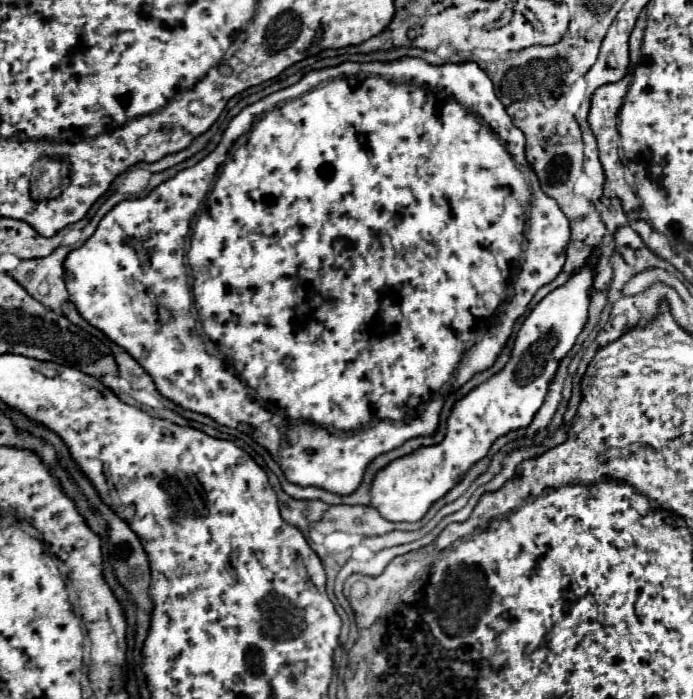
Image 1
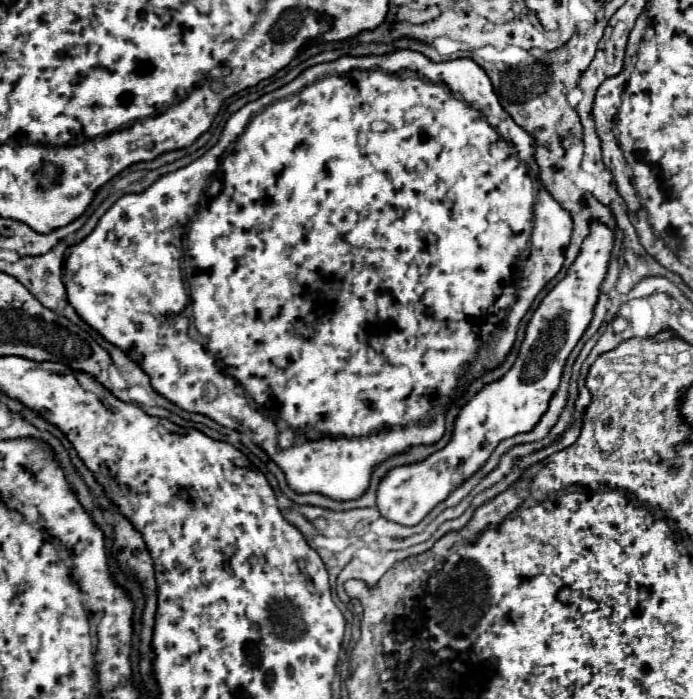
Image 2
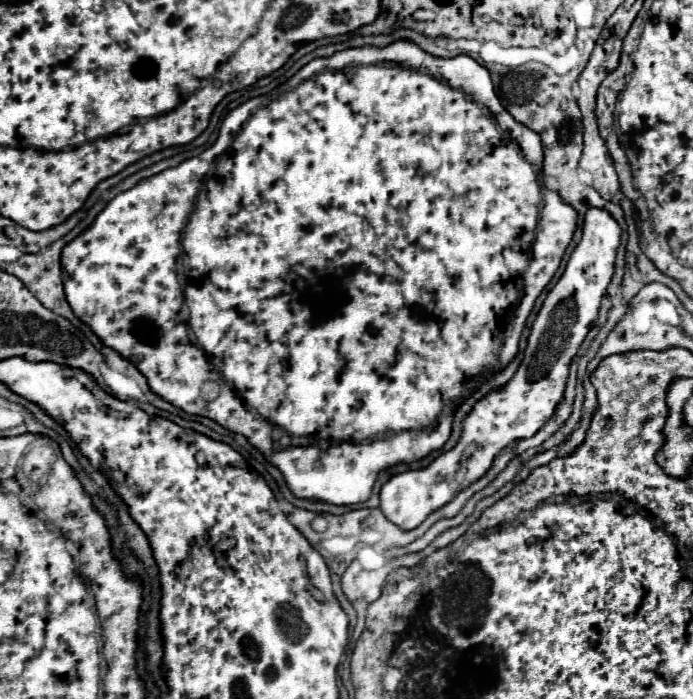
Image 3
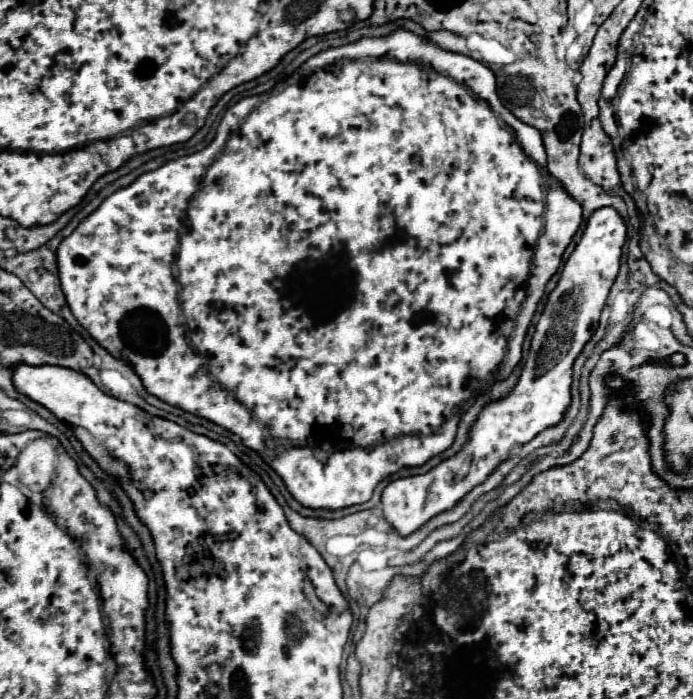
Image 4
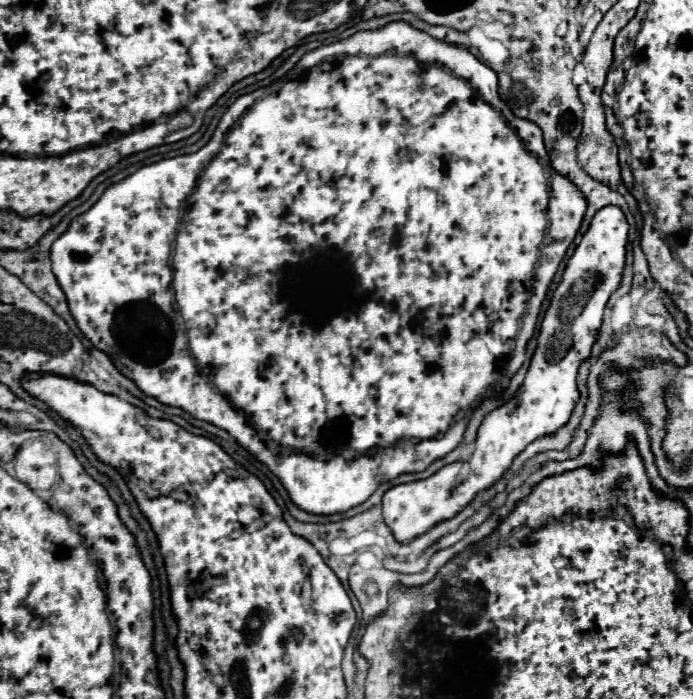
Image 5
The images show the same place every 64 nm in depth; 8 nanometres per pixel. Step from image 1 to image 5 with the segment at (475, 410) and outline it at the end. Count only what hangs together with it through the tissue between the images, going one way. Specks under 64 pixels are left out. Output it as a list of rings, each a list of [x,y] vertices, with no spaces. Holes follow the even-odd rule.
[[[606,206],[598,210],[590,222],[588,232],[582,236],[582,242],[568,260],[556,292],[552,294],[550,308],[542,320],[538,348],[532,356],[518,396],[484,418],[470,460],[448,464],[426,480],[400,484],[384,494],[384,522],[392,530],[396,542],[408,544],[414,538],[426,534],[436,524],[454,518],[472,502],[478,492],[496,484],[512,466],[512,460],[530,442],[556,434],[562,426],[568,424],[580,398],[576,384],[580,364],[590,358],[592,346],[598,340],[602,326],[604,306],[622,280],[626,244],[628,222],[624,212],[618,206]]]

